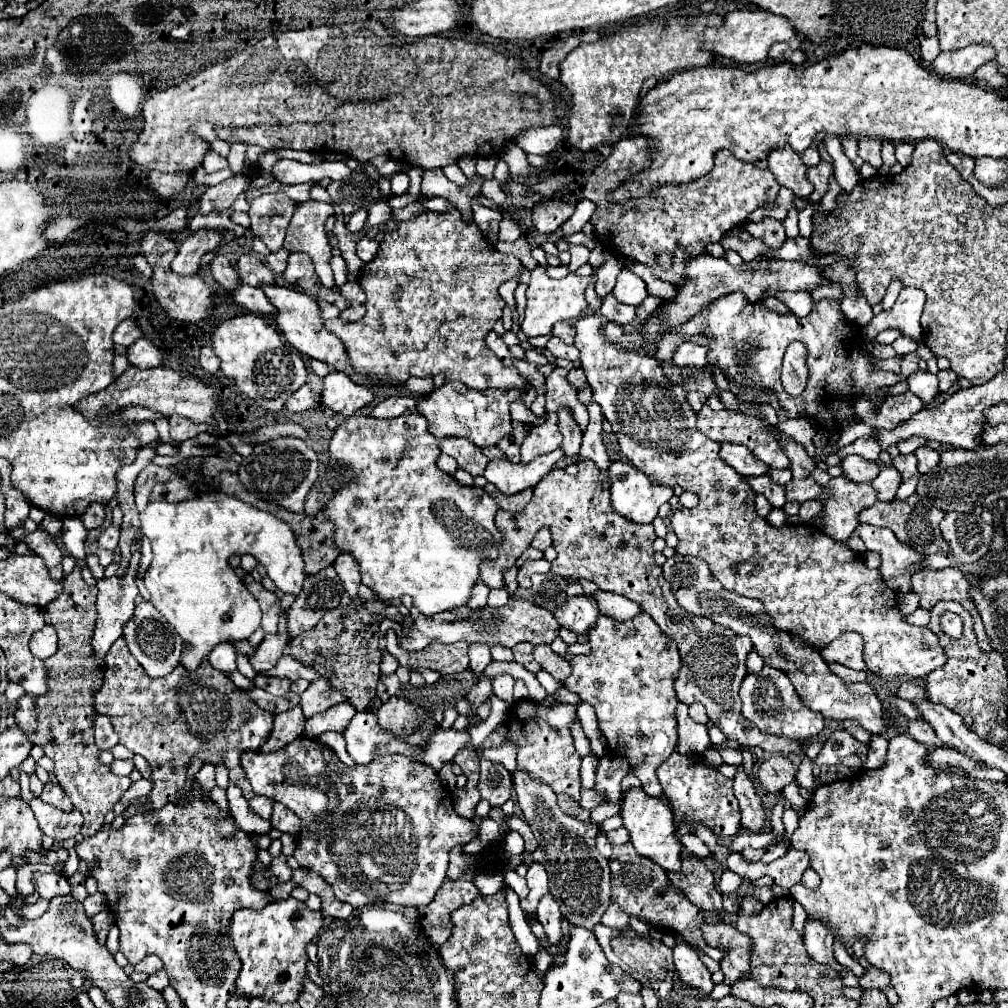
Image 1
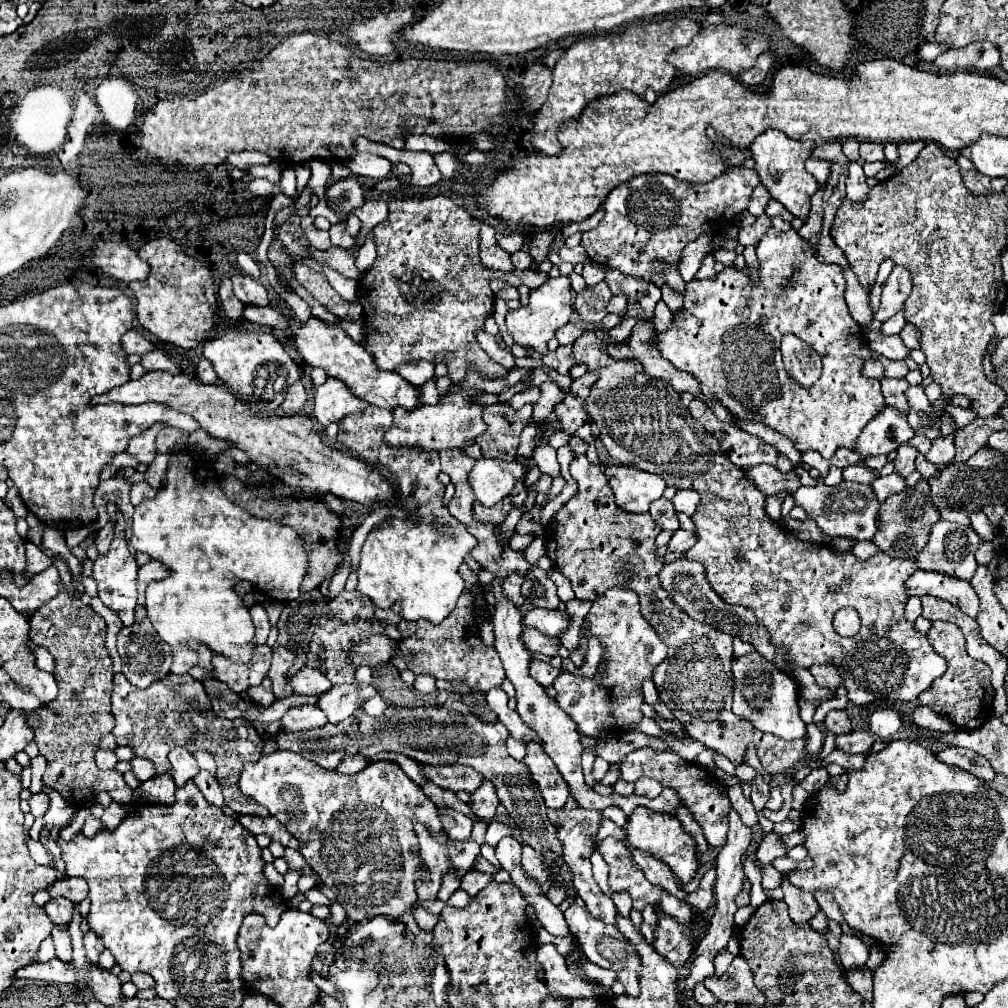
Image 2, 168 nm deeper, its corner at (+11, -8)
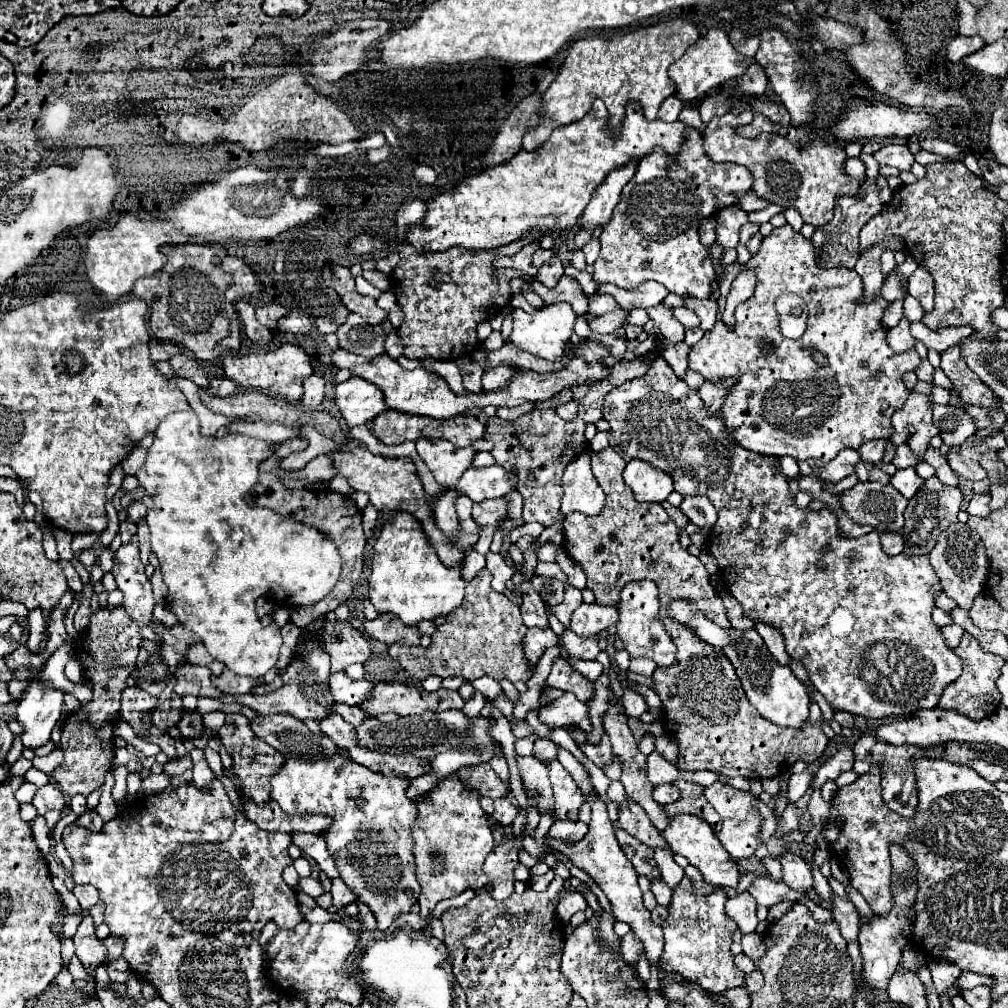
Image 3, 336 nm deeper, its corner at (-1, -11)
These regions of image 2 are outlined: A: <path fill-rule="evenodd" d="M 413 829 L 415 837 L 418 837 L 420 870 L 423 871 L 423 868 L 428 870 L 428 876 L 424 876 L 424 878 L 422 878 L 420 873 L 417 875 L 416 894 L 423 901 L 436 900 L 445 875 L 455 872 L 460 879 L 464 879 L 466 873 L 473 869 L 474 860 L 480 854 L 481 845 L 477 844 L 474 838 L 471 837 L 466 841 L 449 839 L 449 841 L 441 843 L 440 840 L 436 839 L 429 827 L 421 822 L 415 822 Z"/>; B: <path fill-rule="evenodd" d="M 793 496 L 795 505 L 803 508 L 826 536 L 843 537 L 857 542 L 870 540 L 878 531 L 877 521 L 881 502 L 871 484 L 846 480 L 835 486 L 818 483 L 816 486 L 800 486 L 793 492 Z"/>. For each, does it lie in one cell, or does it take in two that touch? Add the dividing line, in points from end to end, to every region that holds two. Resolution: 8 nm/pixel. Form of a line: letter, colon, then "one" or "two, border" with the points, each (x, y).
A: one
B: one

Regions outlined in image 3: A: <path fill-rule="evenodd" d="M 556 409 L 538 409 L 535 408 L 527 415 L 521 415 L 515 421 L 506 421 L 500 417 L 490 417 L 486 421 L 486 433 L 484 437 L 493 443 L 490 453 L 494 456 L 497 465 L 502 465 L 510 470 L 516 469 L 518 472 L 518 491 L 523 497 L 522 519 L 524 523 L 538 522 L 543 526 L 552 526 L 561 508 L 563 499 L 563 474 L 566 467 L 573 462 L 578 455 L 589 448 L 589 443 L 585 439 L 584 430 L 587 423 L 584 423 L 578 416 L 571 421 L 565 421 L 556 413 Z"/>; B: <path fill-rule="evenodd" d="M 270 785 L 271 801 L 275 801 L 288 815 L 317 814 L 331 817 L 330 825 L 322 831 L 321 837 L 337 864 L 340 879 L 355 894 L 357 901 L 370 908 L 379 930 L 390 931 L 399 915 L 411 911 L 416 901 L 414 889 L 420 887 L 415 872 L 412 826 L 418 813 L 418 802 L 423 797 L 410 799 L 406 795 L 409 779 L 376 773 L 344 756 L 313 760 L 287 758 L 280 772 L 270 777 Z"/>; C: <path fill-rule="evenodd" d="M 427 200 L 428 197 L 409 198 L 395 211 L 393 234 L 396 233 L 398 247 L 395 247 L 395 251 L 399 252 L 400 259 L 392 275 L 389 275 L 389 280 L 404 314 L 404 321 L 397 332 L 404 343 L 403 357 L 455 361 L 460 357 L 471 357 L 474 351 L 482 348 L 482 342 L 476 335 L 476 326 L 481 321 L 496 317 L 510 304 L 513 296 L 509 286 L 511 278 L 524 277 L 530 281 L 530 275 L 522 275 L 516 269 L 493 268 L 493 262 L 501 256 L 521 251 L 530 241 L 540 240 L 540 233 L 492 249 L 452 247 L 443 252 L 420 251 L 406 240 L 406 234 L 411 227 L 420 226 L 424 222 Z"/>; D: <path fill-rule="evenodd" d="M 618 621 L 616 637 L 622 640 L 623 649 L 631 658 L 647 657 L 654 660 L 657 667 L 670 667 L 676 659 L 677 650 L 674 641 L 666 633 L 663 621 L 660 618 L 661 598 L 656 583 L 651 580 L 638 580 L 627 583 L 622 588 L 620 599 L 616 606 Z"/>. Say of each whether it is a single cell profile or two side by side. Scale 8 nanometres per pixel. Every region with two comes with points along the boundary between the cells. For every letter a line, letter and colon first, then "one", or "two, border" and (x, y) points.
A: one
B: one
C: one
D: one

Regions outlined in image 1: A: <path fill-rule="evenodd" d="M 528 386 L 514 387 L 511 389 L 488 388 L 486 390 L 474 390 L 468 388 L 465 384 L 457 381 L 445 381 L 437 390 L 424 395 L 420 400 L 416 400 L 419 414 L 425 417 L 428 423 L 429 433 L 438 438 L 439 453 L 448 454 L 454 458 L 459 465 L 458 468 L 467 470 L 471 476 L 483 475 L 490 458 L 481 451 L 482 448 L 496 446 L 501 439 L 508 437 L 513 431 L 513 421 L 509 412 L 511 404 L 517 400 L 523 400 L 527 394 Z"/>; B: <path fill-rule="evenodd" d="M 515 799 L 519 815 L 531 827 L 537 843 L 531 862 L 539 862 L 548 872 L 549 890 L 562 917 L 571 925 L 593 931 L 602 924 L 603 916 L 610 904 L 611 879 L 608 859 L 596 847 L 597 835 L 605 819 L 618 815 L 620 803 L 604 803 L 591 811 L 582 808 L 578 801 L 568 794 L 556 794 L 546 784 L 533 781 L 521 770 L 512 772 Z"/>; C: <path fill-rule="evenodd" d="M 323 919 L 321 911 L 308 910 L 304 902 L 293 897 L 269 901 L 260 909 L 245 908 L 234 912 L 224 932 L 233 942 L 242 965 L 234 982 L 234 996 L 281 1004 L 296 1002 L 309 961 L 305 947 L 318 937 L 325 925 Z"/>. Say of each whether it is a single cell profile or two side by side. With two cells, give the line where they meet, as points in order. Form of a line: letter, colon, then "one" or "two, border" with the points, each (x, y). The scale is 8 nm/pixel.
A: two, border (438, 438), (445, 436), (466, 437), (481, 448)
B: two, border (556, 794), (557, 804), (564, 813), (587, 820), (590, 811)
C: one

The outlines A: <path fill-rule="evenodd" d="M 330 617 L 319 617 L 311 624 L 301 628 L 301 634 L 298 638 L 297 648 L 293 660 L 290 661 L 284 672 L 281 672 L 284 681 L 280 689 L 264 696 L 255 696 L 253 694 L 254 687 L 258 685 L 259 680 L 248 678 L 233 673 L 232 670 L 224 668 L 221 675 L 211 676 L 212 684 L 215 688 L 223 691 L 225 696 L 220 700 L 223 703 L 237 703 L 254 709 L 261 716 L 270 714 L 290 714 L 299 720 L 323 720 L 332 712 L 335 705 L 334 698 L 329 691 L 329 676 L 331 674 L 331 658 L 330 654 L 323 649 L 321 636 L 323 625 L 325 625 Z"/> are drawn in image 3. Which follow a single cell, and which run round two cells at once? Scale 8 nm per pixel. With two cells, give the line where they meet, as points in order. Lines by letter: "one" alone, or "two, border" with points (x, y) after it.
A: two, border (225, 694), (239, 694), (252, 694)

